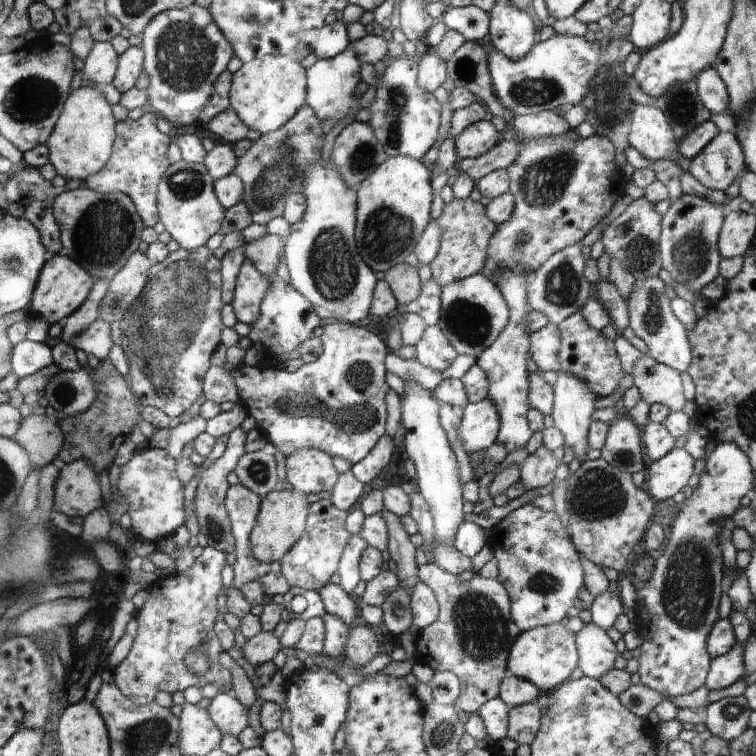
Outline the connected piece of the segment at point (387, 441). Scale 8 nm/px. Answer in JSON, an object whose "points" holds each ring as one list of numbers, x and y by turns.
{"points":[[382,436,376,446,368,452,368,456,357,462,351,468,351,473,362,484,368,487,368,483,376,477,381,477,384,468,388,466,394,453,394,439,390,436]]}

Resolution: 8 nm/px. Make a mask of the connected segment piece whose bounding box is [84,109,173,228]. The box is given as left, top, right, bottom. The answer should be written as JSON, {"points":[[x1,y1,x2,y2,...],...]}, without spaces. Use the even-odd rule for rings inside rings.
{"points":[[147,109,144,116,137,121,131,119,120,121,117,124,114,154,108,166,102,172,90,176,84,183,95,191,106,194,119,192,133,198,142,218,145,219,145,225,150,228,162,221,159,209,160,186,170,166,173,165,169,157,169,148,173,144,172,137,158,128,159,117,153,109]]}

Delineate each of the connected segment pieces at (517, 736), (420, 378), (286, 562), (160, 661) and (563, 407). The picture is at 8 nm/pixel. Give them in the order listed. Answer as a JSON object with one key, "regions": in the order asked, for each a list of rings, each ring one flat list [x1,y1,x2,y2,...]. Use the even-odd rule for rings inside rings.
{"regions":[[[538,699,530,704,515,706,509,710,509,726,505,738,519,745,528,745,534,740,541,725,542,709]],[[390,353,390,358,386,358,386,370,398,375,405,382,414,381,428,390,435,390,443,380,442,372,434,372,422,366,416,358,403,359,393,353]],[[321,499,309,507,306,530,293,548,281,558,281,571,290,587,302,587,309,591,324,589,340,565,340,556,348,547,350,534,344,528,348,512,338,510,331,499]],[[204,547,202,554,196,557,194,566,190,570,176,572,159,581,156,580,149,593,140,595,140,604,136,614,139,629,136,632,133,648,123,661,112,669,114,679,118,682,122,694,130,700,134,700,136,705,148,706,152,704,160,690,176,694,178,691,184,692,188,687,203,687,205,684,217,683,220,684,218,692,233,692,232,674,228,668,218,662,219,658,222,658,222,653,229,654,229,650,222,648,222,644,213,631,213,628,220,628,218,626,218,595,222,592,223,586,226,586,226,582,222,581,222,571,226,570,226,566,229,565,226,555,215,548],[201,631,207,632,208,642,202,643,200,641],[194,650,202,650,210,656,212,662,210,662,210,668,206,674,194,674,194,670,188,666,188,656]],[[557,374,556,382,553,384,553,412,552,420,562,438,564,438,563,448,573,453,574,459,582,462,588,460,587,454,590,451,589,446,589,428,592,420,592,410,596,404,596,396,589,386,586,386,582,380,568,376,568,374]]]}

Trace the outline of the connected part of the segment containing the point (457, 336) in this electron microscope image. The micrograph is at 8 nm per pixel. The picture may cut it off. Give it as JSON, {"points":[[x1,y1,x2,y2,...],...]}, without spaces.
{"points":[[482,272,454,281,441,287,440,318,438,326,444,331,458,354,470,354,478,358,509,324,509,305,501,289]]}

